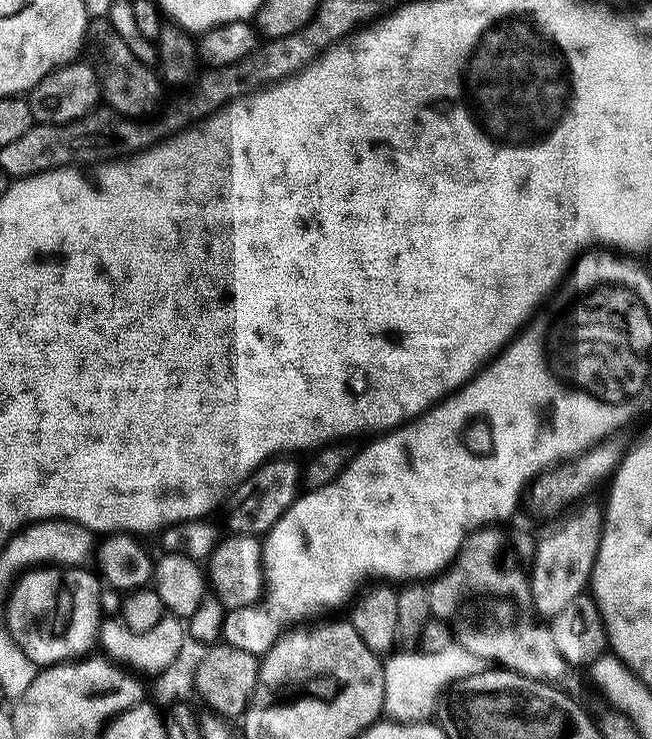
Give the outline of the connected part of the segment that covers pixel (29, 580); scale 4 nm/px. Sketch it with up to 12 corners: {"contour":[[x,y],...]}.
{"contour":[[84,566],[23,573],[8,633],[33,664],[91,653],[102,584]]}

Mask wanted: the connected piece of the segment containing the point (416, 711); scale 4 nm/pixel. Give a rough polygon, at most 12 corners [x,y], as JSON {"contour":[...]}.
{"contour":[[459,644],[396,652],[383,665],[384,712],[397,723],[433,713],[450,685],[487,672]]}

